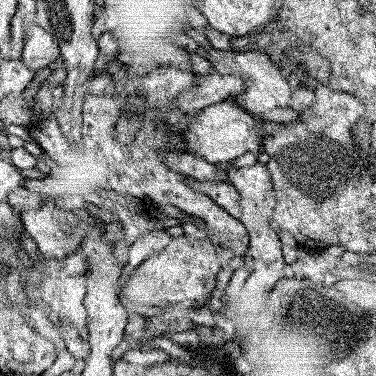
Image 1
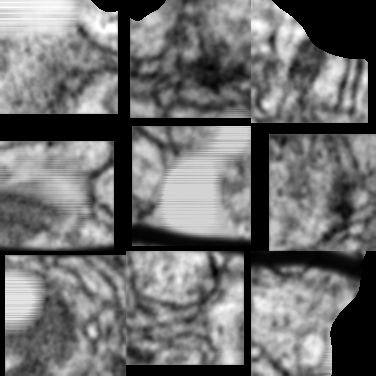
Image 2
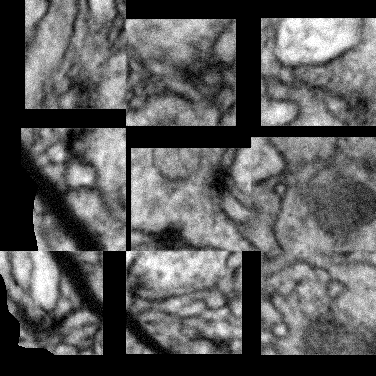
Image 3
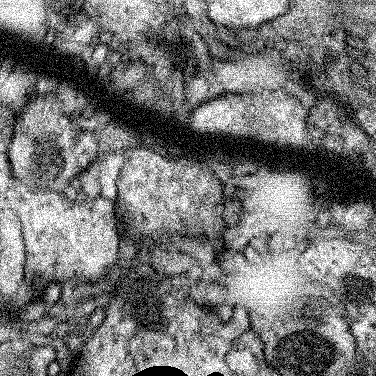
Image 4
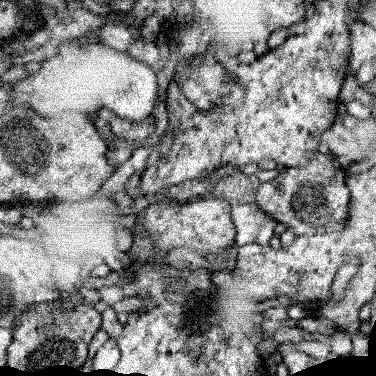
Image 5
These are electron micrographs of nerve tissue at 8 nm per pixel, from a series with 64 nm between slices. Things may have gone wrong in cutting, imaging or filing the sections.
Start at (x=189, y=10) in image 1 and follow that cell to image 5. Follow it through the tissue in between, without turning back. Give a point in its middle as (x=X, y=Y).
(x=142, y=8)

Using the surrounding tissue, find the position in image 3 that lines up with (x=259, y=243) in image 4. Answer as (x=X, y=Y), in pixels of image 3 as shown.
(x=287, y=291)

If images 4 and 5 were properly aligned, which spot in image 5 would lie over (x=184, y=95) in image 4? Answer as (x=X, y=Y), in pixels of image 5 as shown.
(x=164, y=62)

